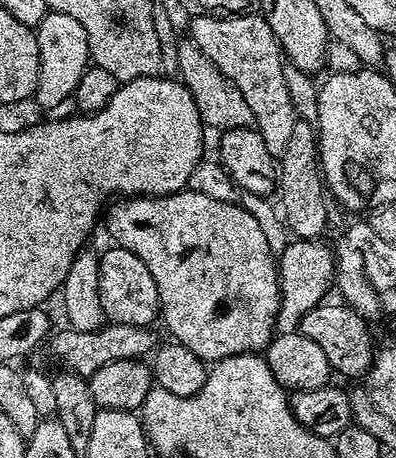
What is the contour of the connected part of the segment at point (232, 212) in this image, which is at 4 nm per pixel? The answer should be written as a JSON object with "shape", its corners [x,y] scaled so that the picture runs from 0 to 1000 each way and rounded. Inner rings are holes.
{"shape":[[[470,410],[447,424],[331,428],[290,439],[265,459],[270,502],[290,517],[288,535],[366,568],[396,618],[407,703],[422,710],[439,745],[467,751],[477,769],[497,769],[525,795],[578,777],[672,766],[697,727],[694,692],[705,686],[699,563],[684,557],[684,528],[662,489],[614,445],[535,437]]]}

